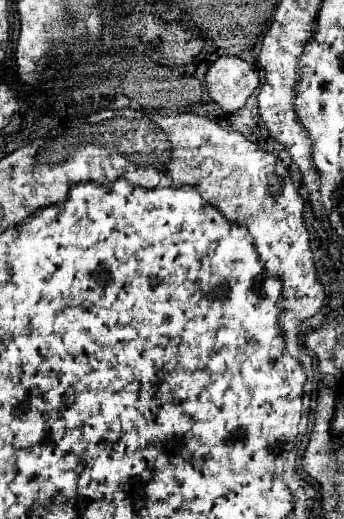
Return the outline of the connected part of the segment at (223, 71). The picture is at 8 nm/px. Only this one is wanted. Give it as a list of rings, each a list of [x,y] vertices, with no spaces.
[[[219,57],[205,73],[205,89],[209,97],[227,113],[245,105],[257,89],[259,77],[255,69],[239,57]]]

